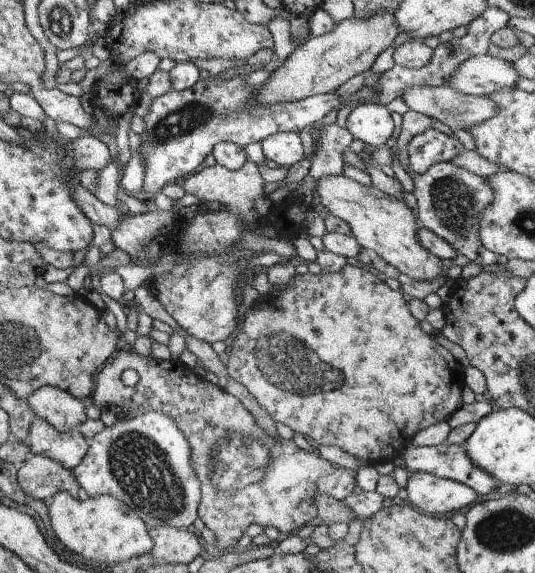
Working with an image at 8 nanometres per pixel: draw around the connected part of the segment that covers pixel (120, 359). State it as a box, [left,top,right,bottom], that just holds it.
[92,346,357,553]

